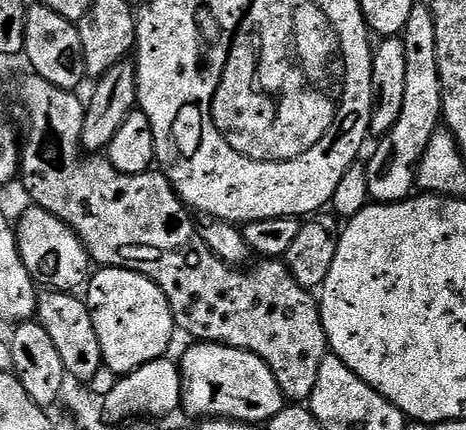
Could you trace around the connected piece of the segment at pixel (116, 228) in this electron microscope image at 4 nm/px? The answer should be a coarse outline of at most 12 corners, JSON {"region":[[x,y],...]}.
{"region":[[28,74],[19,175],[193,341],[311,401],[330,352],[283,259],[217,258],[163,172],[85,155],[86,104]]}

